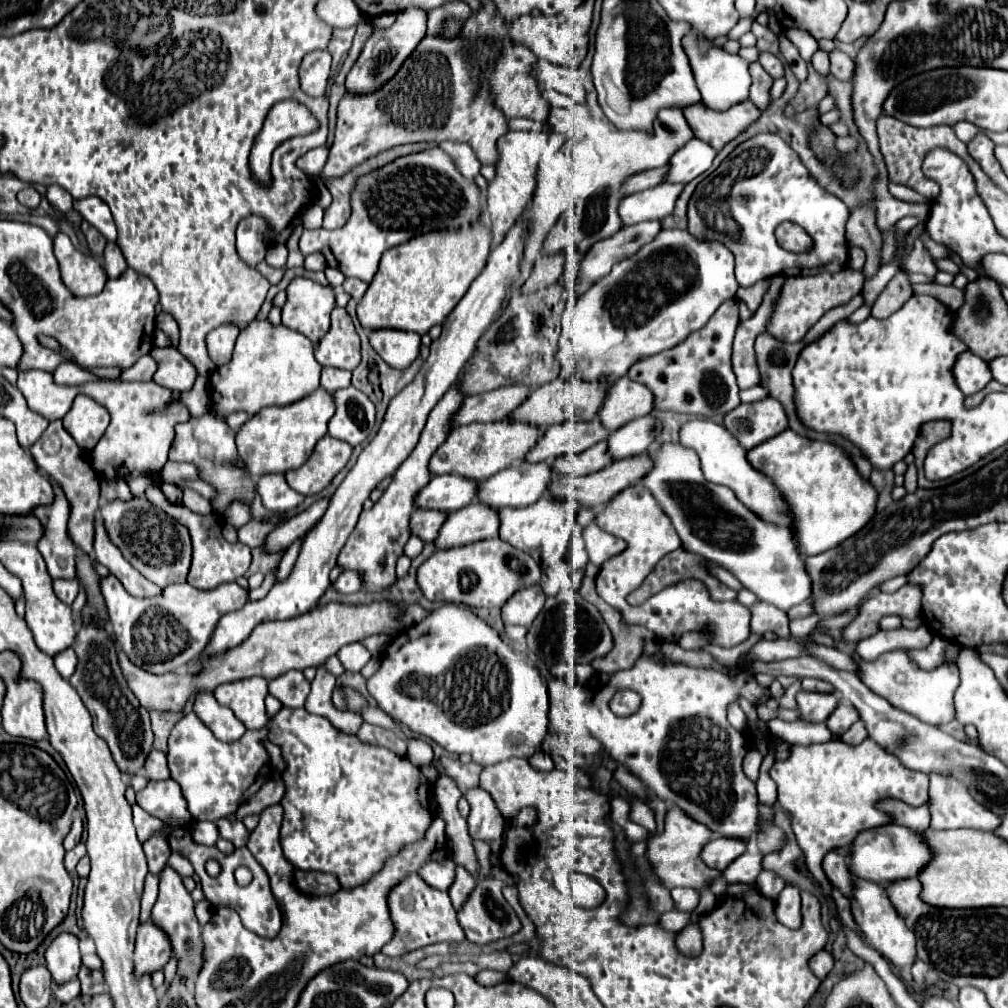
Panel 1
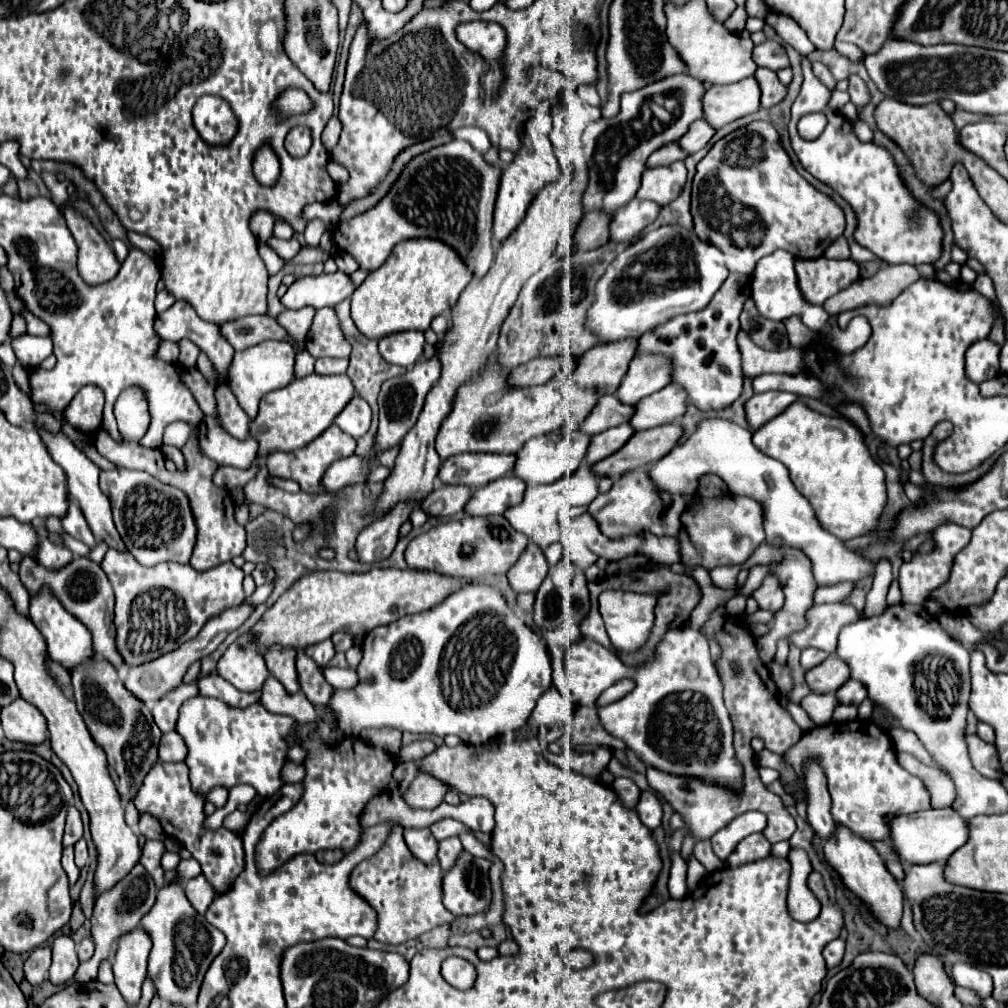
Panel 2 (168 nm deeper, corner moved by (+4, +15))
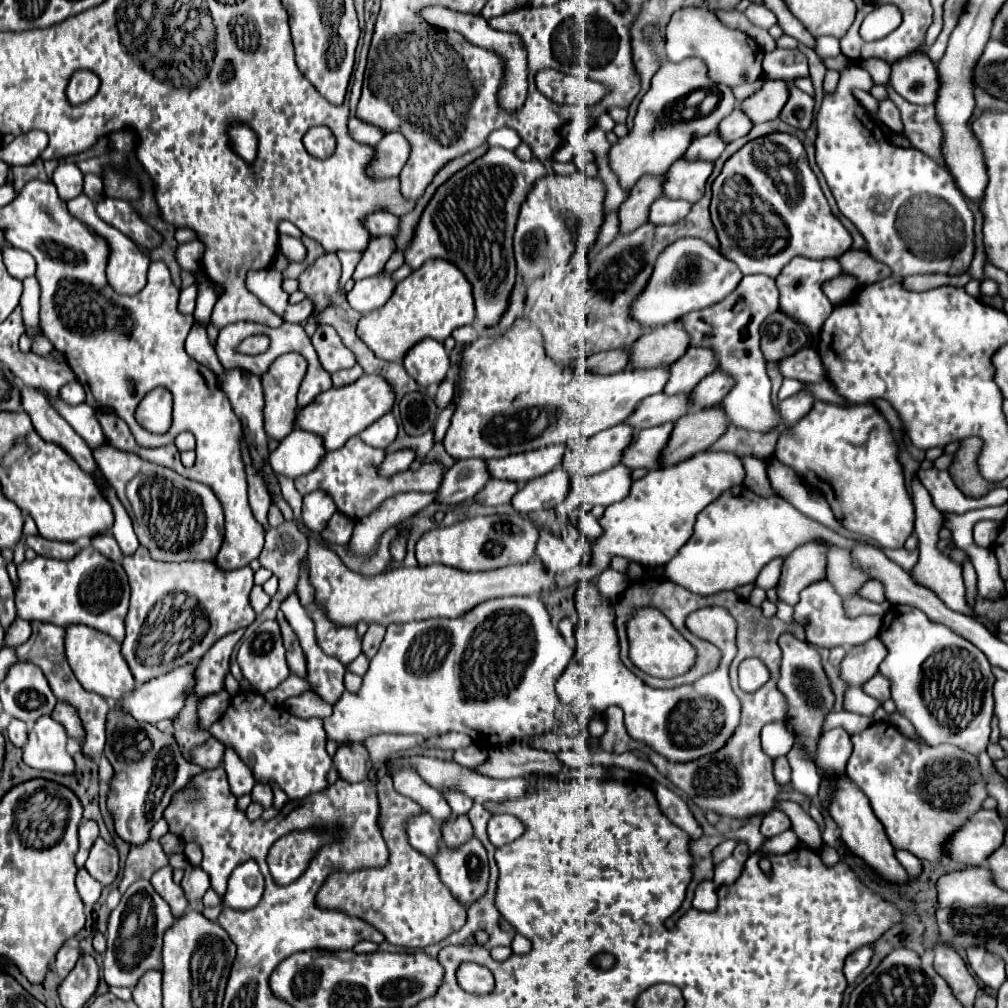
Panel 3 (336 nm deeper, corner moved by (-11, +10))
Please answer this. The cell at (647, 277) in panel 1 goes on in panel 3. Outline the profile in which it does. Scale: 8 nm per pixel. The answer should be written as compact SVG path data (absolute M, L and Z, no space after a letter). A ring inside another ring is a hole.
M686 237L686 239L672 243L658 257L654 273L652 273L646 289L632 303L630 313L642 327L648 327L648 329L660 327L660 325L680 319L684 313L700 311L704 307L710 307L710 305L722 301L736 289L740 279L742 279L742 273L736 267L736 263L722 257L706 241Z

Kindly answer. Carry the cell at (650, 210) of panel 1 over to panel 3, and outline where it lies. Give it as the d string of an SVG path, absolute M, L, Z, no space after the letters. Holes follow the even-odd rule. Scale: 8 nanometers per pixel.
M678 159L666 173L668 179L664 183L664 197L696 203L704 195L706 179L710 177L712 169L714 163L710 161Z

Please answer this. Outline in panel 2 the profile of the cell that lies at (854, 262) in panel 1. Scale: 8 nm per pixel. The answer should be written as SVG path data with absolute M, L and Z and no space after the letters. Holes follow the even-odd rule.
M807 56L801 58L805 82L803 88L791 108L791 122L789 122L789 136L791 146L803 164L803 168L831 186L835 192L839 192L855 210L857 214L857 230L854 232L854 239L861 246L875 252L877 258L885 260L887 264L933 264L941 254L941 226L937 222L937 216L929 212L927 208L919 206L909 190L905 188L897 166L891 158L891 154L875 144L863 144L855 138L849 122L827 108L831 90L815 78L811 70L811 62ZM809 112L823 112L827 116L827 126L823 134L807 142L797 134L797 122L801 116Z

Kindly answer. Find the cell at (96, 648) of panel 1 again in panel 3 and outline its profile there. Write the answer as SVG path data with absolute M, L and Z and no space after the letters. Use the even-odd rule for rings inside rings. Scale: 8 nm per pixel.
M120 707L108 713L106 735L108 741L104 755L114 767L108 793L108 813L112 815L114 829L122 841L144 845L150 839L152 825L162 819L174 793L180 791L192 775L202 773L204 769L184 761L172 733L162 733L154 725L138 723L130 715L122 713Z

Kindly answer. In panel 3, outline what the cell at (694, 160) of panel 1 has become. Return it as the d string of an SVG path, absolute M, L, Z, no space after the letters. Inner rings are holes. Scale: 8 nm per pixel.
M736 107L718 127L720 135L726 139L726 141L736 141L744 135L748 135L748 131L752 129L752 119L748 115L744 115L744 111L740 107Z

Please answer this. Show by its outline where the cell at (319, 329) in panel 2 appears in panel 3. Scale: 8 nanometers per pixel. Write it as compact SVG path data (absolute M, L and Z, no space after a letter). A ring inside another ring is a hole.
M320 325L318 327L318 331L312 337L312 345L316 349L316 355L318 355L320 365L328 373L336 373L340 369L350 369L350 367L356 365L354 353L350 353L342 345L338 333L330 325Z

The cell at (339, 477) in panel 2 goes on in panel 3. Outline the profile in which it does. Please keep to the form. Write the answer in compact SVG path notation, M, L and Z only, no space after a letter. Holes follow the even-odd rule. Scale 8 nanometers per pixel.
M402 449L402 451L396 451L396 453L388 453L386 459L384 459L384 465L380 467L380 473L392 475L392 473L406 471L414 459L416 459L414 449Z

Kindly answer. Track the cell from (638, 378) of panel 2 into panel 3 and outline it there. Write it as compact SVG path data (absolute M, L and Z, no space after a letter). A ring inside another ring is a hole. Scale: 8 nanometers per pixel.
M690 347L682 359L670 365L670 379L664 393L690 393L706 375L714 373L718 367L716 353L704 347Z

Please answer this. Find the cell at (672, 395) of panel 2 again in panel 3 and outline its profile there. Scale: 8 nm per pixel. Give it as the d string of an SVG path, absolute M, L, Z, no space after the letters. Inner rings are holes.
M716 369L716 373L704 377L696 389L692 391L696 407L704 409L704 407L712 407L722 403L722 399L728 395L728 391L732 389L732 385L736 385L736 381L732 379L732 375L722 373L722 369Z

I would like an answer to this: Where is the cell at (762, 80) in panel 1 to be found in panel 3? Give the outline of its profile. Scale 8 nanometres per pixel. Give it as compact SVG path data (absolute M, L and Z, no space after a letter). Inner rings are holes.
M792 85L790 87L790 99L780 113L780 119L784 123L792 125L794 129L806 131L814 121L814 99Z

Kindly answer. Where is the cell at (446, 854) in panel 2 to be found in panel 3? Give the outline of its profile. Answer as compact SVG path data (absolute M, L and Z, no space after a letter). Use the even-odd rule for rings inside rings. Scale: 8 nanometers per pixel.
M454 815L452 821L442 823L440 829L442 829L442 839L448 847L458 847L474 835L472 825L468 821L468 815Z

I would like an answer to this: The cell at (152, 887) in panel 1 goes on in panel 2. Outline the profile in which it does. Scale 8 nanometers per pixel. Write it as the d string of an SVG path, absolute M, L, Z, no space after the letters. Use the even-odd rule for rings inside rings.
M137 864L137 868L133 868L113 890L103 892L103 894L97 898L95 910L93 910L93 916L97 918L97 924L91 928L93 940L95 940L95 954L93 954L91 960L79 964L79 968L77 968L77 972L75 972L75 980L77 980L77 982L89 982L89 980L95 980L95 978L97 978L99 962L109 956L111 944L113 944L123 932L129 932L129 930L139 928L139 922L141 922L143 914L147 914L149 908L151 908L153 902L155 902L155 894L157 894L157 886L153 884L153 878L145 872L145 868L143 868L141 864Z

